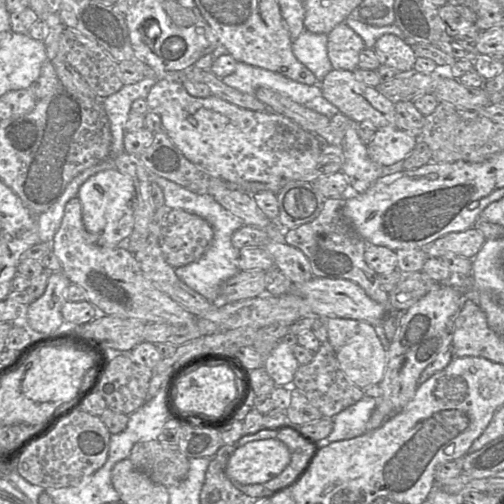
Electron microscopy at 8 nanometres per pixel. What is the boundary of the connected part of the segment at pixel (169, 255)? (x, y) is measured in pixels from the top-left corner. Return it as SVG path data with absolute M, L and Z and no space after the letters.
M169 209L163 218L160 248L173 268L198 260L214 238L211 225L203 218L182 209Z

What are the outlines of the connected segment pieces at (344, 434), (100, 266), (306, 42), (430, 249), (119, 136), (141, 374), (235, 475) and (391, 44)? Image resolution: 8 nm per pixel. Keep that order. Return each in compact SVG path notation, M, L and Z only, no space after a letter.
M364 396L355 404L338 413L332 418L334 425L332 432L326 441L322 442L341 441L364 434L376 405L376 399Z
M77 197L66 204L61 225L50 245L61 263L61 272L72 284L82 287L86 291L87 301L106 315L175 326L194 324L198 320L154 286L143 274L138 259L128 249L107 248L93 242L93 237L85 230L82 206Z
M304 31L293 41L292 51L297 60L306 66L316 77L317 84L333 70L327 52L327 34Z
M474 227L449 233L440 237L422 249L430 258L438 258L445 254L454 254L473 259L484 245L486 238Z
M145 77L135 84L124 85L118 92L101 99L110 123L112 155L125 151L125 123L131 112L132 103L137 99L146 99L156 81L155 78Z
M129 353L108 360L107 367L95 391L105 399L107 407L130 415L149 398L153 369L134 363Z
M278 439L250 441L235 445L225 472L233 482L267 483L280 476L290 461L291 451L286 443Z
M393 34L382 35L373 50L381 64L394 69L398 74L410 74L416 61L413 48Z

